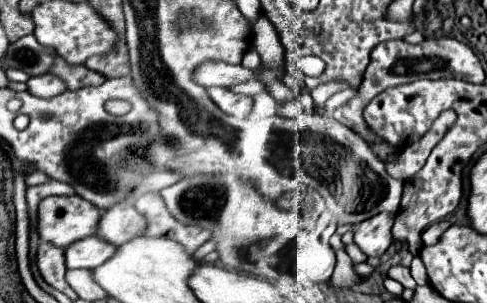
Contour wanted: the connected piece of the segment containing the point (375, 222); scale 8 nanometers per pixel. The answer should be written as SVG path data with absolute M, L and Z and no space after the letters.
M377 213L371 219L365 219L353 227L353 241L365 255L381 257L393 241L391 225L391 213Z

